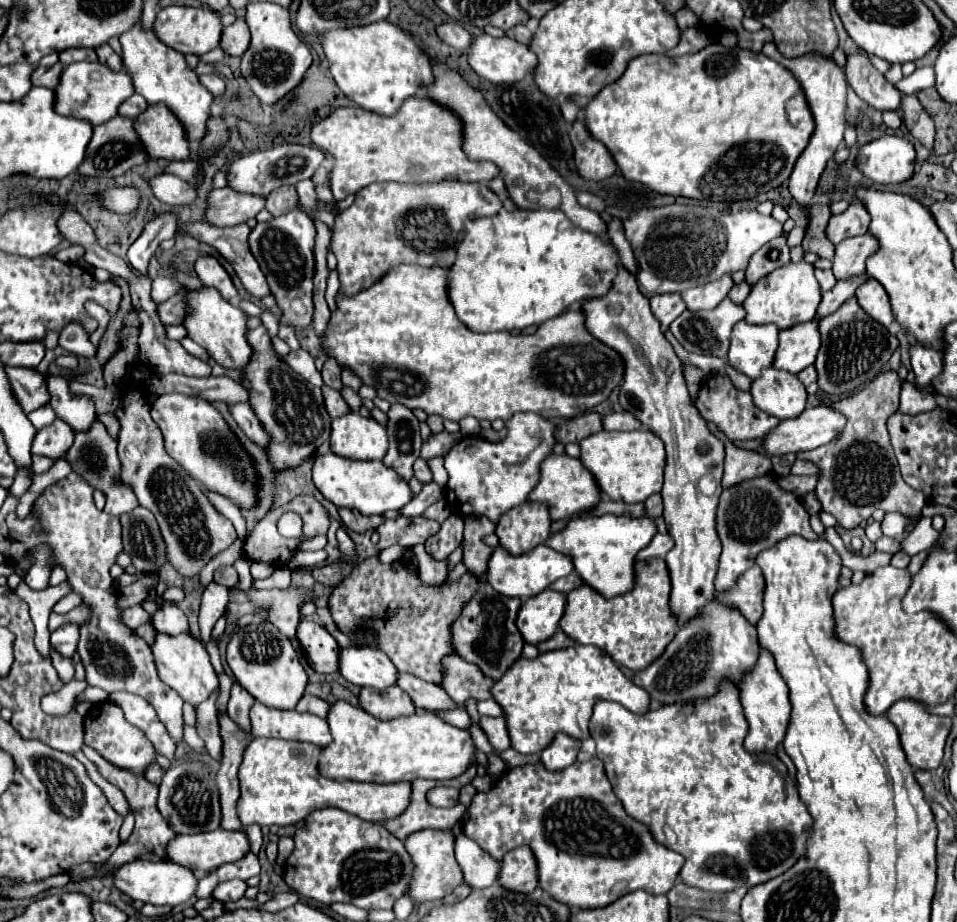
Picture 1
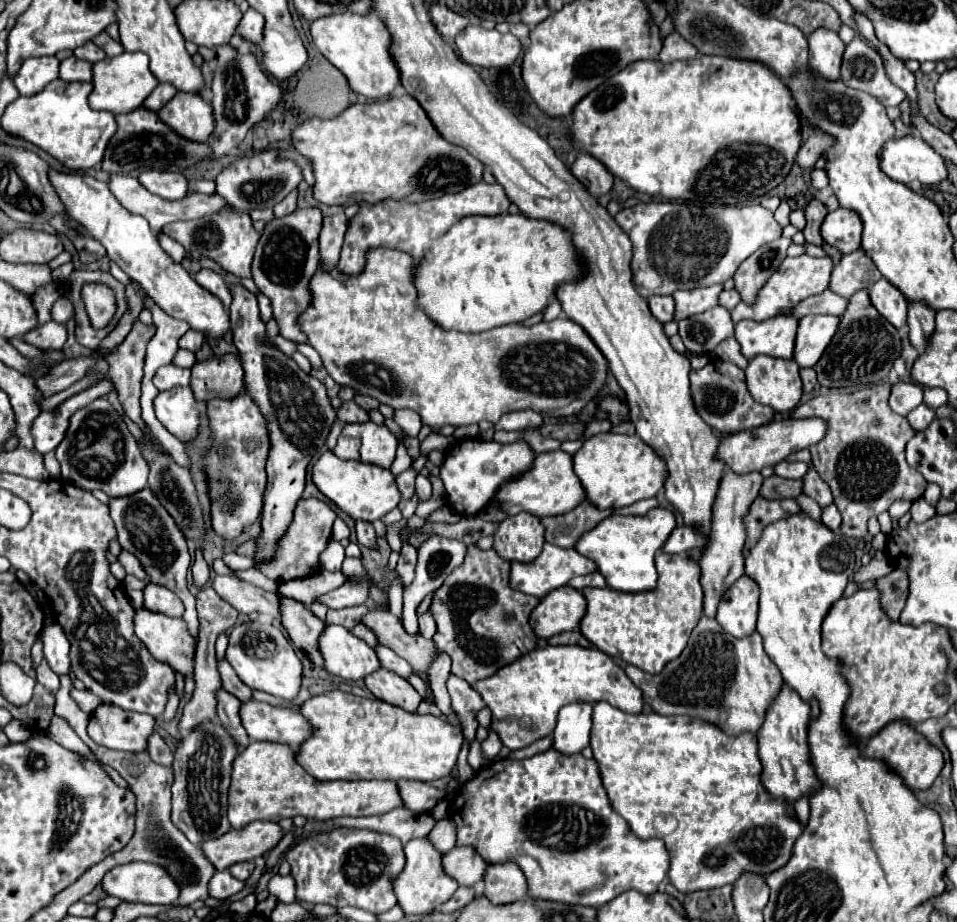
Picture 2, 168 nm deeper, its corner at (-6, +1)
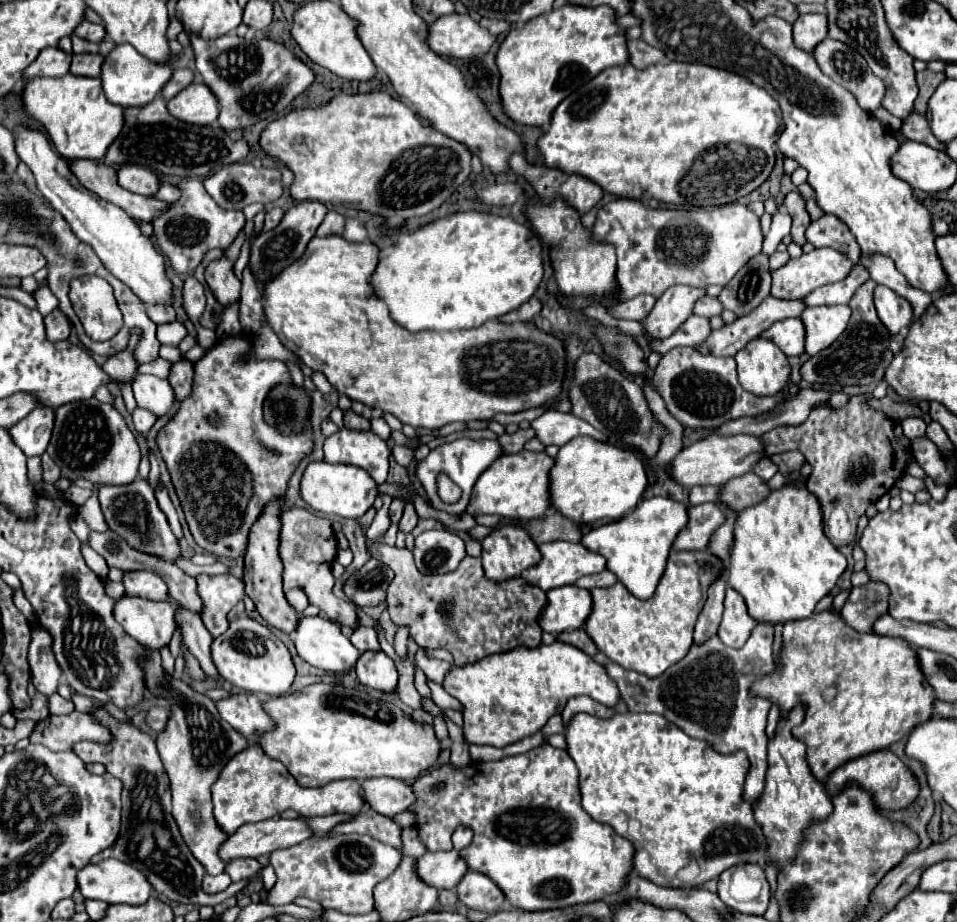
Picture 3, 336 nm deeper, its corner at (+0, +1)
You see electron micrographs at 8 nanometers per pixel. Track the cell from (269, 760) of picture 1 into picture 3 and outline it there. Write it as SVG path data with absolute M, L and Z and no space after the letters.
M249 745L245 751L237 753L221 771L217 783L213 785L213 815L227 835L235 833L241 825L253 821L265 821L281 815L287 809L297 811L301 817L321 817L347 813L357 815L367 805L359 781L345 779L333 781L317 789L301 787L293 775L275 759L271 759L261 745Z

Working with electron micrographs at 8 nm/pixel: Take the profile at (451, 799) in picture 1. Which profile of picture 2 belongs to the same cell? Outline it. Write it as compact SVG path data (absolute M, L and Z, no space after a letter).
M403 779L397 781L397 787L399 787L399 797L403 799L403 807L415 813L425 813L443 799L443 789L435 789L429 783Z

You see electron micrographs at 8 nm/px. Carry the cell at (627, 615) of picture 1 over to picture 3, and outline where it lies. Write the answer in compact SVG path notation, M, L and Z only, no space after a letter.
M673 551L667 557L667 565L659 579L657 591L649 599L639 599L639 597L627 593L627 589L621 583L615 583L605 589L591 589L593 609L585 621L585 631L595 641L599 651L603 651L611 661L619 663L625 669L643 673L647 677L657 677L669 665L677 663L681 657L687 655L687 651L693 643L693 629L695 629L697 617L707 599L707 587L709 587L709 583L713 583L715 577L719 577L721 571L723 571L721 561L707 551Z

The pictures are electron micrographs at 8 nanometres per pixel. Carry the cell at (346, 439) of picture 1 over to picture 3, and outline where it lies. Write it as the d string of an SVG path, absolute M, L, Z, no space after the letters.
M343 427L341 431L325 439L323 451L325 461L357 465L369 471L379 485L387 479L391 449L373 431L353 431Z

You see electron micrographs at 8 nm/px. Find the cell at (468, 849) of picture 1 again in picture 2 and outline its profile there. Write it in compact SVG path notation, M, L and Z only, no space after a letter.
M453 847L449 853L443 855L443 871L453 877L459 885L473 887L477 881L483 879L487 863L475 853L473 847Z

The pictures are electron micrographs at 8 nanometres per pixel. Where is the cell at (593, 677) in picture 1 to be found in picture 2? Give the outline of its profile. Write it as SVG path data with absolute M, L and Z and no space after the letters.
M547 645L545 649L521 655L513 663L495 671L495 675L489 675L471 687L491 709L491 731L495 731L503 747L511 751L529 747L537 739L551 735L559 709L569 703L607 701L625 713L639 713L643 709L641 691L607 653L595 647Z

